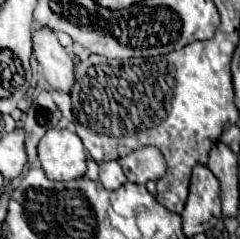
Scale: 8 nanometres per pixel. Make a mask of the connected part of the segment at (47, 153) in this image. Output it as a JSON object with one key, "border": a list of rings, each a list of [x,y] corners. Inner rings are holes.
{"border":[[[52,129],[40,139],[38,159],[48,179],[70,181],[86,173],[86,149],[68,129]]]}

